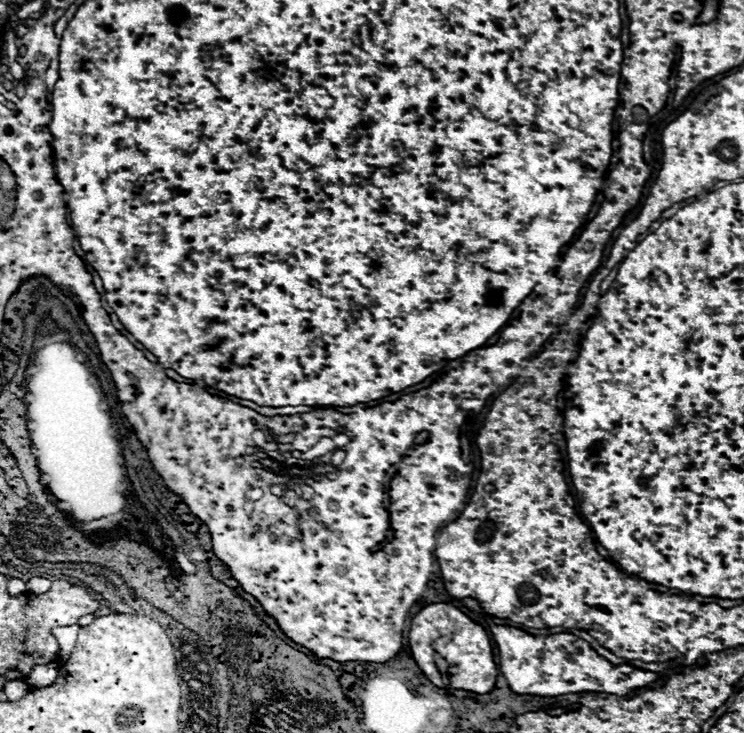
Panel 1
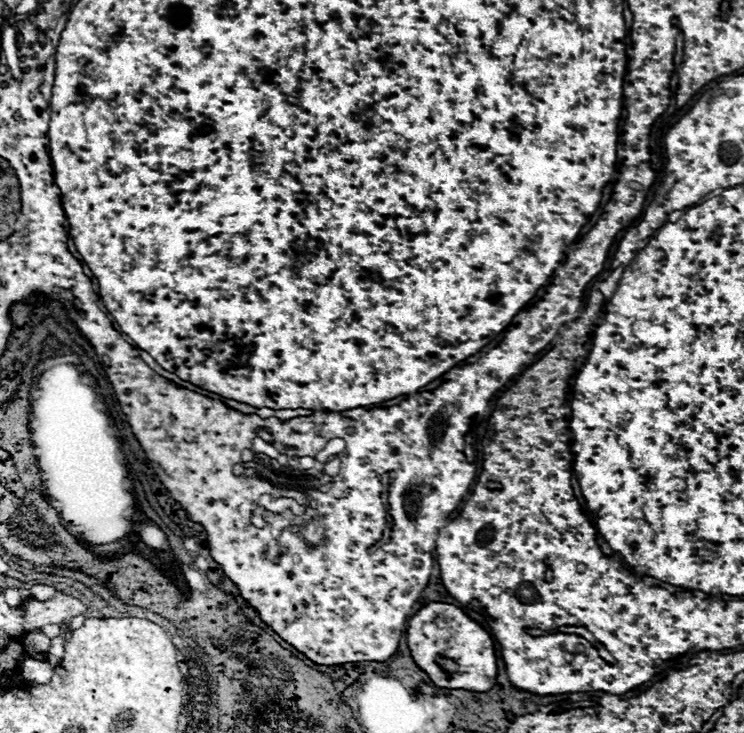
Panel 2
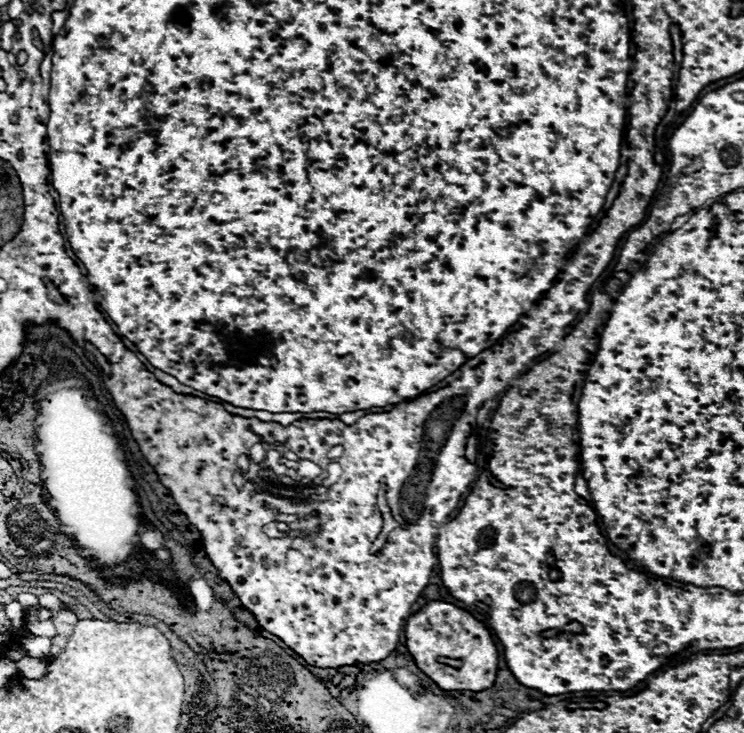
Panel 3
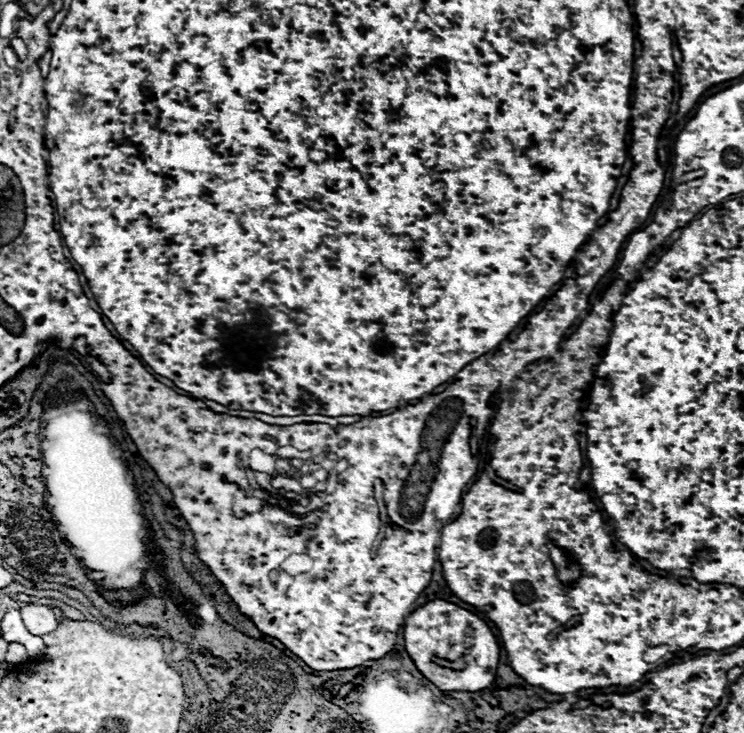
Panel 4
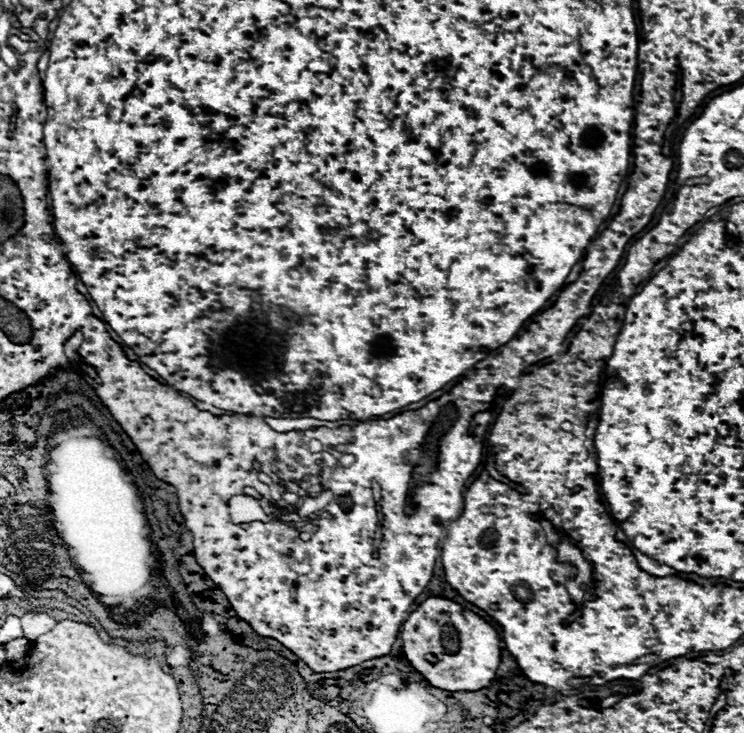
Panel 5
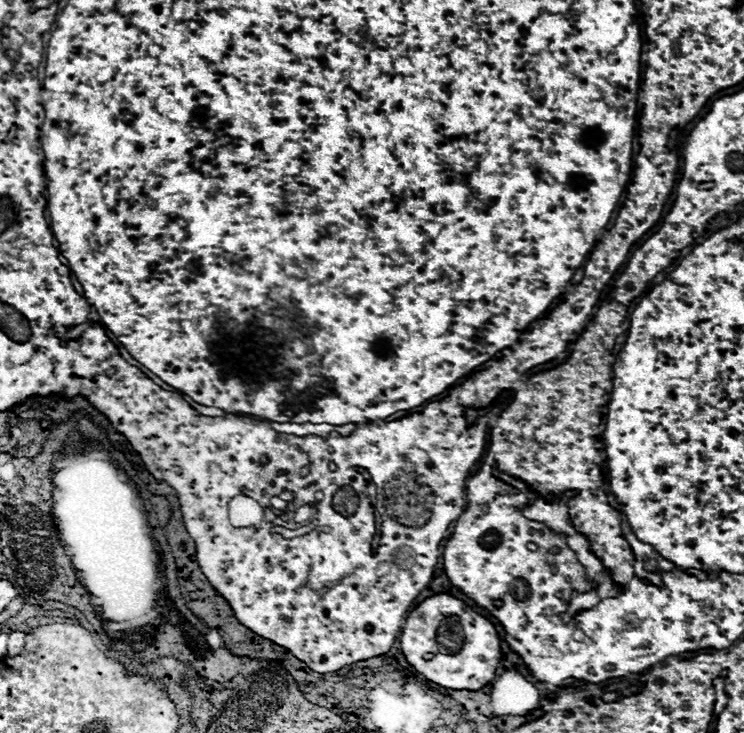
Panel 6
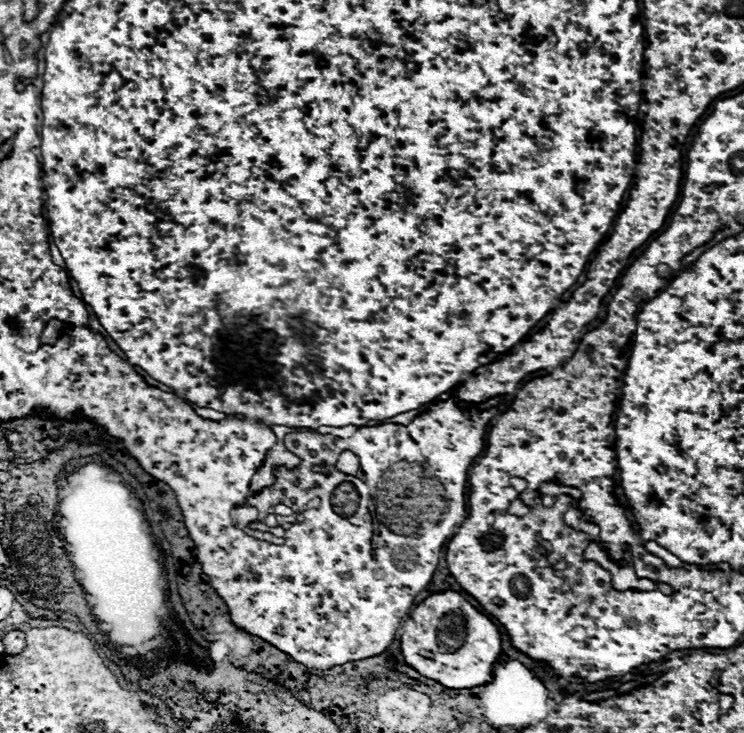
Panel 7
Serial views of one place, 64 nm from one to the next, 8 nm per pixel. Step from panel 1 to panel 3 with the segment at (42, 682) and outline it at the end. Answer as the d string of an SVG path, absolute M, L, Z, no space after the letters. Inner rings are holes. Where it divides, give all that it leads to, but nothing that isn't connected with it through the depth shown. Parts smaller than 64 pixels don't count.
M26 656L26 658L18 660L16 666L18 666L18 670L20 670L20 674L22 674L24 678L40 680L40 678L46 676L46 662L44 662L44 660L38 660L38 658L30 658L30 656Z

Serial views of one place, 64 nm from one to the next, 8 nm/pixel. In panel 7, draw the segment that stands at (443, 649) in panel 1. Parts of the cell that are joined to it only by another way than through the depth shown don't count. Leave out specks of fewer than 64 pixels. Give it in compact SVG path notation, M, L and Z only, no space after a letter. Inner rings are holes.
M440 592L422 600L404 622L400 644L408 666L446 688L476 688L492 680L492 666L500 658L500 632L458 592ZM442 634L442 638L440 638ZM444 642L454 642L446 650Z

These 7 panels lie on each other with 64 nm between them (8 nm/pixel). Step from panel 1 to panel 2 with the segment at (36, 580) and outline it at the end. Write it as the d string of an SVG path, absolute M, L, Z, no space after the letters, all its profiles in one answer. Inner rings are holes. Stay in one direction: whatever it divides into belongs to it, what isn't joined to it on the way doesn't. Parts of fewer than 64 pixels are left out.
M34 584L30 588L30 594L36 598L36 600L48 600L52 594L54 594L54 588L48 586L48 584Z

